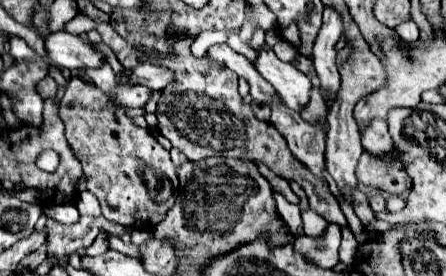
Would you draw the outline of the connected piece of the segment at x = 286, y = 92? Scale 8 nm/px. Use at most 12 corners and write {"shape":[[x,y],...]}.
{"shape":[[269,46],[255,68],[291,110],[301,112],[311,80]]}

